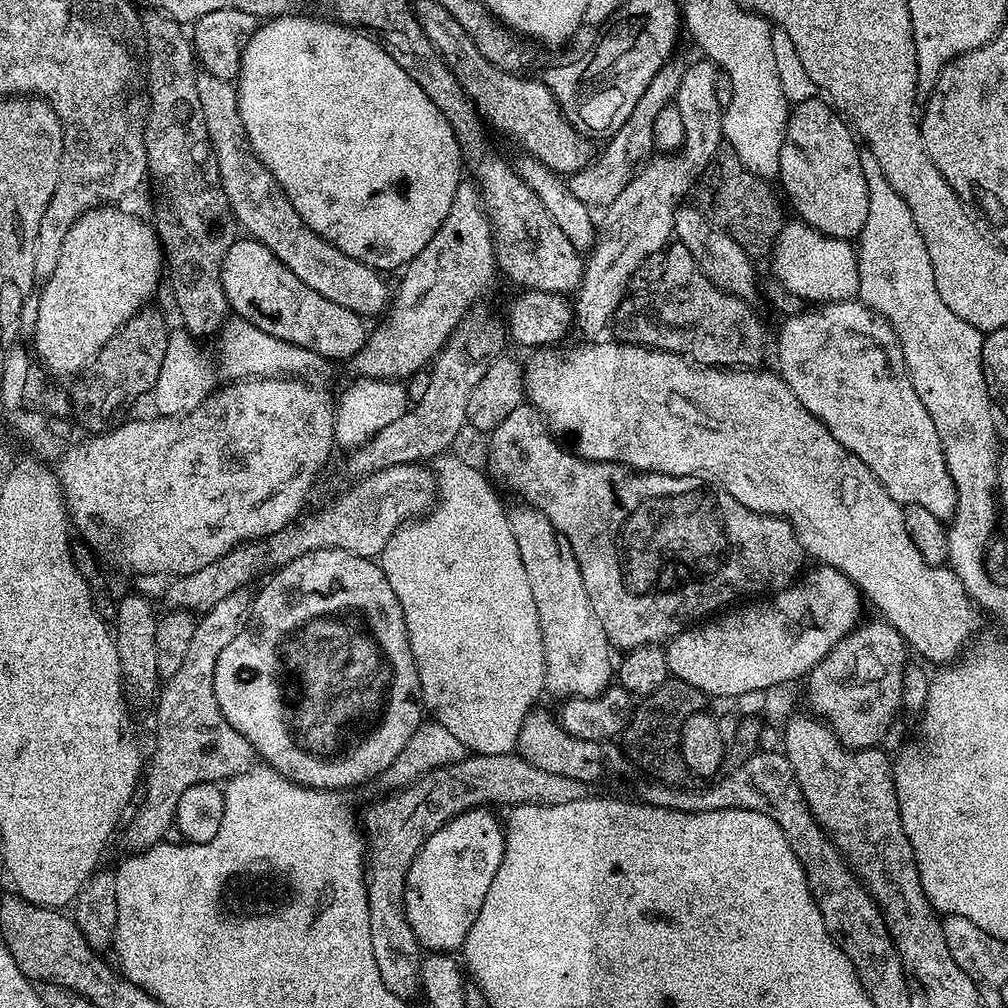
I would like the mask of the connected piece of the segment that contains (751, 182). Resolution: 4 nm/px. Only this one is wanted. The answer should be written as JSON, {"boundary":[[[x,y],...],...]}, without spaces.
{"boundary":[[[727,146],[721,147],[714,154],[706,169],[706,180],[707,176],[708,192],[712,195],[708,200],[708,208],[706,207],[708,219],[726,234],[730,234],[730,238],[745,248],[749,256],[759,258],[764,251],[767,253],[775,245],[781,228],[786,224],[780,213],[780,204],[768,185],[771,183],[753,174],[740,161],[738,154]]]}

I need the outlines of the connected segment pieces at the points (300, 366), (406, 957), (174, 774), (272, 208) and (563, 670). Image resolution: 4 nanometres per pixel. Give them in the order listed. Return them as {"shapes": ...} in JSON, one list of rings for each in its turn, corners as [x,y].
{"shapes":[[[[237,315],[225,319],[224,327],[220,329],[216,342],[216,364],[220,367],[221,374],[228,376],[224,378],[232,382],[281,374],[308,374],[304,372],[310,371],[318,364],[318,358],[310,350],[294,342],[282,342],[282,338],[274,338],[274,334],[258,330],[258,326],[246,322]]],[[[488,752],[485,756],[465,755],[464,759],[436,768],[421,776],[419,780],[388,794],[385,800],[376,800],[364,812],[362,828],[366,833],[366,883],[368,886],[368,909],[370,910],[370,946],[374,946],[374,962],[378,962],[378,974],[382,974],[382,982],[395,996],[406,1001],[421,991],[420,961],[422,949],[414,930],[410,930],[410,922],[406,918],[404,899],[406,898],[406,878],[414,858],[420,847],[428,841],[430,834],[438,831],[443,824],[450,822],[458,814],[471,808],[497,806],[496,804],[561,804],[574,802],[589,795],[587,783],[576,778],[563,777],[562,774],[550,774],[549,771],[538,770],[530,766],[523,756],[508,752]]],[[[239,588],[236,592],[226,594],[218,606],[214,606],[208,612],[203,613],[196,621],[194,638],[190,638],[190,654],[186,654],[182,667],[178,674],[167,677],[166,683],[158,693],[155,701],[156,708],[156,749],[152,752],[152,765],[147,765],[146,775],[142,780],[142,796],[144,801],[136,813],[131,813],[132,821],[124,832],[124,840],[129,844],[129,849],[143,850],[152,848],[161,843],[169,831],[173,831],[176,823],[176,811],[178,802],[182,799],[182,793],[190,786],[198,786],[198,782],[227,782],[239,772],[246,772],[253,767],[257,759],[256,751],[226,722],[226,714],[222,714],[222,706],[218,706],[218,698],[214,694],[214,666],[218,666],[218,654],[238,638],[238,634],[248,625],[248,617],[252,615],[253,593],[248,588]]],[[[203,70],[197,71],[196,81],[198,82],[198,99],[202,106],[202,114],[206,118],[206,130],[210,130],[210,142],[214,154],[218,158],[218,174],[222,178],[222,186],[226,190],[226,198],[230,202],[232,213],[236,215],[237,225],[243,231],[245,228],[248,231],[245,233],[251,239],[267,246],[298,279],[306,282],[306,286],[310,286],[310,290],[322,294],[322,298],[326,298],[330,302],[338,302],[338,306],[346,306],[346,310],[354,310],[362,317],[376,316],[380,311],[383,313],[390,304],[390,284],[388,288],[387,282],[384,281],[387,279],[377,269],[342,254],[342,250],[338,250],[330,242],[326,242],[318,234],[314,234],[314,230],[310,230],[310,226],[306,226],[306,222],[302,222],[298,210],[294,210],[294,206],[290,206],[290,198],[286,198],[286,194],[282,190],[282,186],[278,186],[274,174],[270,174],[270,170],[266,170],[266,166],[262,166],[259,158],[252,153],[246,126],[242,126],[242,114],[238,114],[235,83],[222,78],[214,78],[214,74]]],[[[523,502],[517,505],[517,508],[507,509],[508,521],[538,610],[543,683],[545,680],[549,690],[559,698],[596,696],[613,683],[614,656],[612,660],[606,630],[602,630],[598,614],[594,614],[578,562],[571,554],[566,554],[565,549],[564,552],[560,549],[562,540],[556,528],[537,508],[530,508]]]]}

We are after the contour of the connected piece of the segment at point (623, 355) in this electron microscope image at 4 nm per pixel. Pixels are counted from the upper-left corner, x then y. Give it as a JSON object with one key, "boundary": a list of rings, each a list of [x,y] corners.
{"boundary":[[[604,338],[599,342],[580,342],[577,348],[572,348],[569,352],[555,352],[557,350],[555,347],[545,346],[533,351],[529,355],[532,357],[529,358],[528,364],[526,360],[523,365],[524,394],[527,403],[540,412],[545,424],[557,437],[569,436],[576,443],[574,445],[576,455],[583,456],[585,460],[605,460],[615,464],[624,464],[628,468],[635,468],[638,472],[661,472],[667,476],[697,476],[725,488],[734,499],[742,502],[742,506],[750,510],[762,512],[766,516],[778,516],[781,520],[789,520],[805,554],[811,559],[813,556],[816,562],[838,570],[846,574],[846,578],[853,580],[867,603],[869,600],[880,611],[877,613],[887,620],[888,625],[898,630],[905,645],[915,655],[917,652],[921,656],[919,657],[921,661],[929,660],[930,663],[936,664],[935,666],[951,665],[973,643],[972,635],[980,628],[982,612],[972,603],[962,582],[958,582],[951,568],[926,562],[926,558],[918,554],[914,542],[910,542],[910,534],[906,534],[906,518],[902,505],[894,498],[890,498],[890,494],[881,486],[879,478],[869,471],[854,453],[844,449],[838,442],[838,438],[830,434],[828,427],[817,416],[810,414],[810,410],[806,410],[806,406],[802,406],[798,398],[794,398],[794,390],[790,390],[790,386],[775,371],[756,372],[760,370],[752,366],[745,367],[743,370],[701,366],[673,352],[663,352],[657,348],[643,348],[641,344],[625,344],[609,340]]]}

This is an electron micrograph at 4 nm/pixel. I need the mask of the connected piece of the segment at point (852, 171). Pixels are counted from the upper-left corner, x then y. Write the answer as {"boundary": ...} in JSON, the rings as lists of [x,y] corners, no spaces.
{"boundary":[[[815,98],[802,101],[789,111],[786,134],[780,151],[780,174],[778,183],[784,187],[786,195],[792,199],[796,212],[803,223],[817,228],[824,236],[851,241],[859,237],[866,226],[866,214],[870,210],[870,194],[866,186],[866,174],[860,161],[861,149],[856,148],[854,132],[845,117],[827,99]]]}

